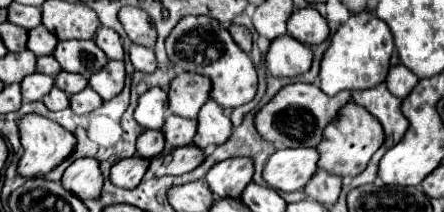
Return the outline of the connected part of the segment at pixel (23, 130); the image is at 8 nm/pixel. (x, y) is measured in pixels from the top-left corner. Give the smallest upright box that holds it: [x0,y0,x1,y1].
[17,115,77,177]

